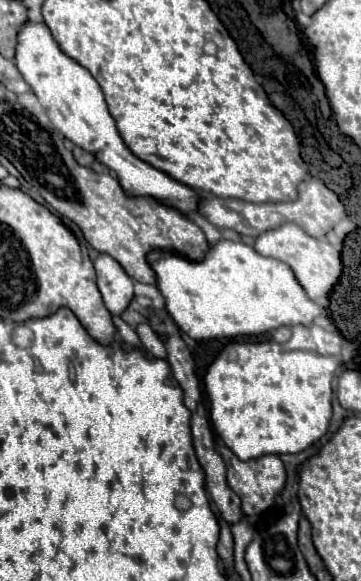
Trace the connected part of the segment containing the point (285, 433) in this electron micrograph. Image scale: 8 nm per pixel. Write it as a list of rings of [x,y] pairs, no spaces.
[[[295,326],[289,342],[229,342],[205,372],[211,422],[237,458],[295,454],[317,442],[329,426],[333,376],[341,364],[341,336],[325,328]]]

